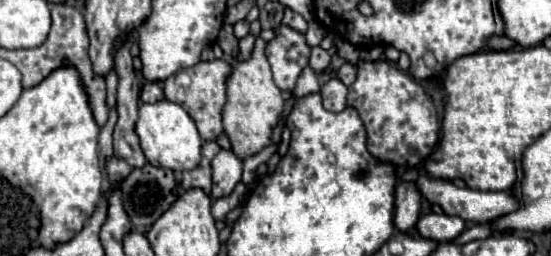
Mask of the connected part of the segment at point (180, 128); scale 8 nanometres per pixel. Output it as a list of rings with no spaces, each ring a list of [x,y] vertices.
[[[159,100],[155,104],[141,104],[135,132],[141,140],[141,148],[149,164],[169,168],[173,172],[183,172],[195,168],[201,162],[203,140],[197,132],[195,122],[179,104],[173,104],[169,100]]]

